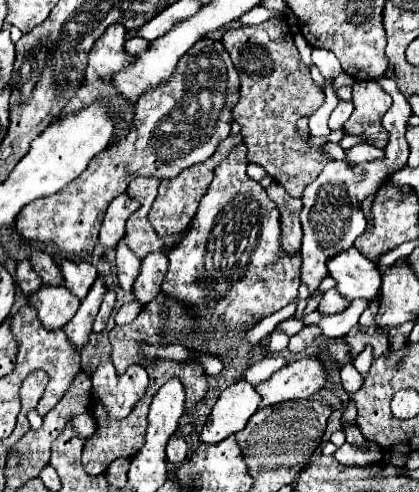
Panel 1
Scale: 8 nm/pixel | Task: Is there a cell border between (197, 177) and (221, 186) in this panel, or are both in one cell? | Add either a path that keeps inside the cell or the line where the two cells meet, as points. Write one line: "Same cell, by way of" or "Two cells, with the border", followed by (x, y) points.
Two cells, with the border (184, 233), (186, 233), (191, 220), (195, 217), (201, 198), (203, 198), (208, 190), (210, 178)

